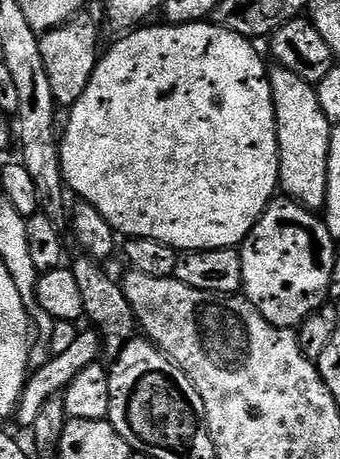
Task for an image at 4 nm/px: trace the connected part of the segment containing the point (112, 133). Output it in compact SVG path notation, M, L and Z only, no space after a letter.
M206 19L171 25L168 23L149 23L122 36L113 46L100 54L91 83L87 91L68 110L69 122L64 122L63 136L59 141L61 150L61 175L65 184L73 189L80 200L91 203L111 223L111 227L126 238L146 237L172 245L178 251L191 249L231 249L240 246L255 223L263 215L269 202L279 193L279 147L277 146L277 120L273 96L269 86L267 64L257 54L252 40L240 37L235 31L224 29L221 25Z

